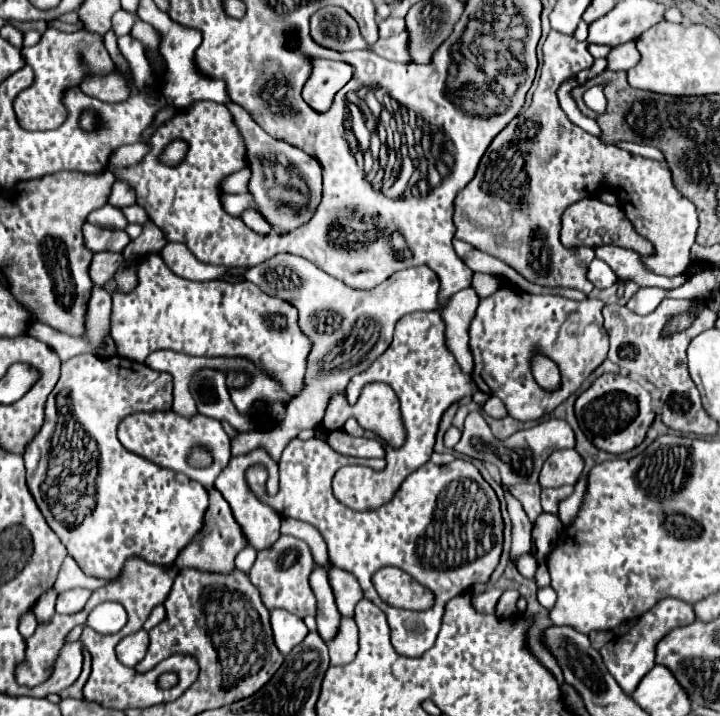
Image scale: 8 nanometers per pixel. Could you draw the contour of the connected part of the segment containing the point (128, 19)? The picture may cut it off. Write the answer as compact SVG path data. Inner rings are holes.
M118 9L112 17L112 29L116 35L122 35L122 31L130 31L132 25L136 21L136 15L134 13L128 13L124 9Z

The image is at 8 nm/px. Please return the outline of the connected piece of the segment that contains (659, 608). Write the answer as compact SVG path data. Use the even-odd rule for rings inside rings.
M666 597L662 599L658 605L654 605L646 615L642 615L632 627L628 633L624 635L618 635L614 637L610 643L606 643L602 649L600 649L600 655L602 655L602 661L604 665L608 667L610 675L618 681L620 689L630 695L638 683L642 681L642 677L656 665L654 663L654 655L656 655L656 645L658 641L668 633L672 631L674 627L690 625L696 621L696 613L694 613L694 605L686 603L686 601L680 601L680 599L672 599L672 597Z

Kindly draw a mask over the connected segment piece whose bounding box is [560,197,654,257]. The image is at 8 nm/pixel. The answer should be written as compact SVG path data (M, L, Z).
M588 197L588 199L582 199L582 201L570 205L562 215L560 241L562 241L564 247L580 247L580 245L598 247L598 245L614 243L614 239L612 239L614 235L616 235L616 245L618 247L632 249L642 257L654 255L654 245L646 237L636 233L636 229L632 227L632 223L628 221L628 217L626 217L626 213L622 211L620 205L606 205L596 197Z

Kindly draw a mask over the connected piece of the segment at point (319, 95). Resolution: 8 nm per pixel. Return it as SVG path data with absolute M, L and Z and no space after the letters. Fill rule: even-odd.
M314 59L312 75L304 85L302 97L316 111L328 111L334 95L352 79L352 65L328 59Z

